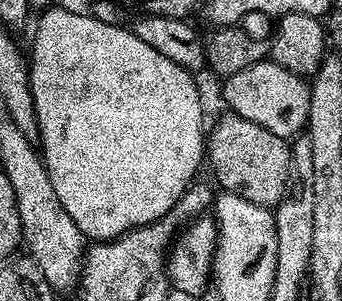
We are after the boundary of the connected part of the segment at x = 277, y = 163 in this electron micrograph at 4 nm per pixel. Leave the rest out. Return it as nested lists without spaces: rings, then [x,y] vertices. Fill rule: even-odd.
[[[227,111],[224,114],[212,129],[210,126],[205,137],[205,161],[208,166],[211,164],[214,184],[219,184],[218,188],[224,193],[232,193],[241,199],[249,199],[249,203],[271,209],[287,194],[293,181],[288,138],[273,135],[273,131],[257,127],[257,123],[249,123],[249,119],[237,113]]]

